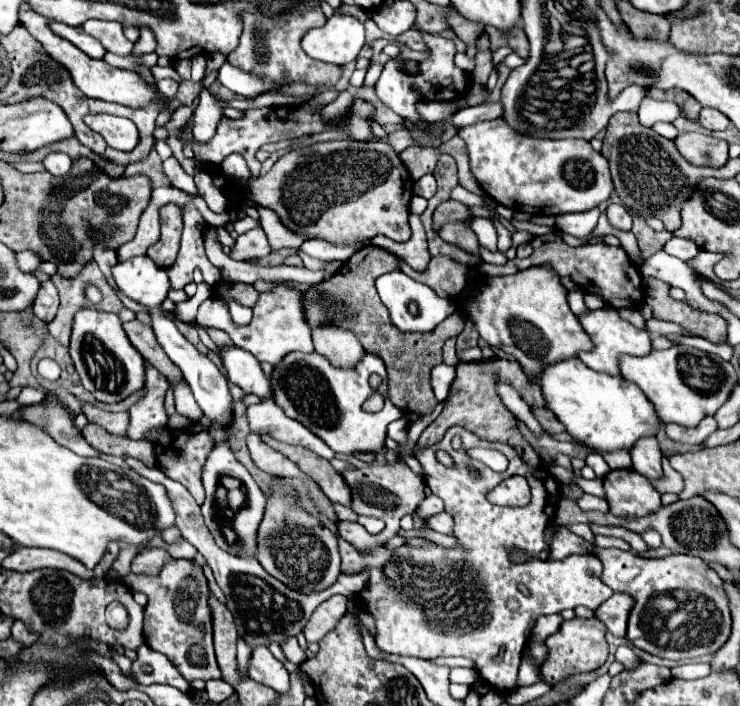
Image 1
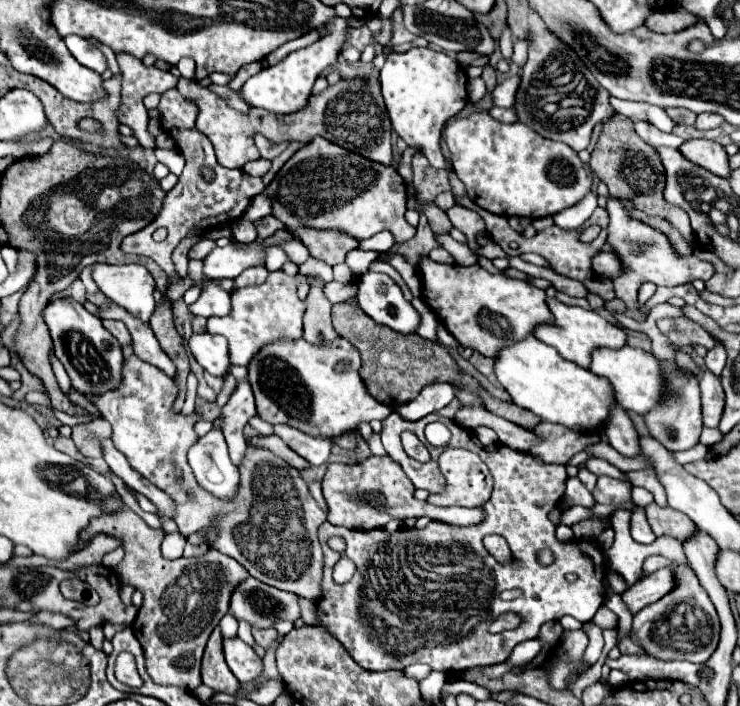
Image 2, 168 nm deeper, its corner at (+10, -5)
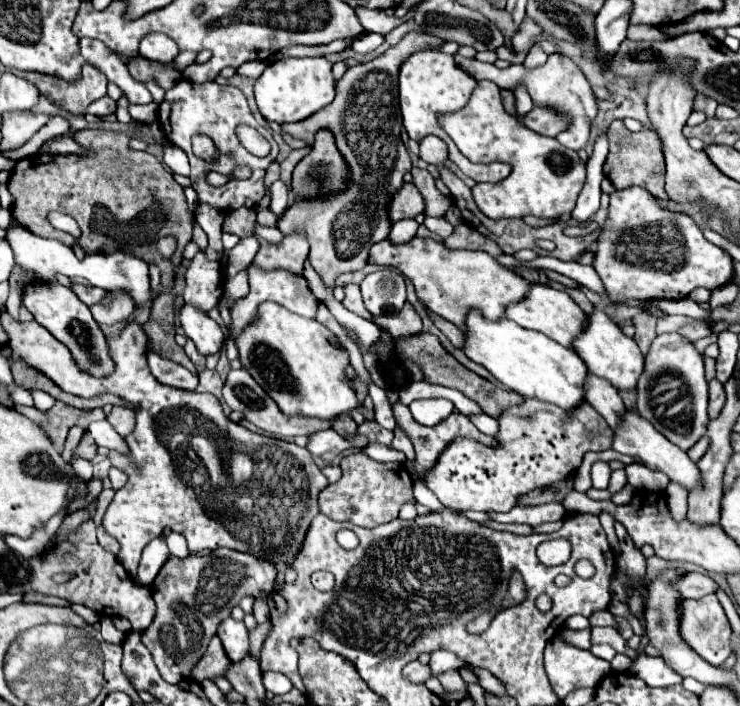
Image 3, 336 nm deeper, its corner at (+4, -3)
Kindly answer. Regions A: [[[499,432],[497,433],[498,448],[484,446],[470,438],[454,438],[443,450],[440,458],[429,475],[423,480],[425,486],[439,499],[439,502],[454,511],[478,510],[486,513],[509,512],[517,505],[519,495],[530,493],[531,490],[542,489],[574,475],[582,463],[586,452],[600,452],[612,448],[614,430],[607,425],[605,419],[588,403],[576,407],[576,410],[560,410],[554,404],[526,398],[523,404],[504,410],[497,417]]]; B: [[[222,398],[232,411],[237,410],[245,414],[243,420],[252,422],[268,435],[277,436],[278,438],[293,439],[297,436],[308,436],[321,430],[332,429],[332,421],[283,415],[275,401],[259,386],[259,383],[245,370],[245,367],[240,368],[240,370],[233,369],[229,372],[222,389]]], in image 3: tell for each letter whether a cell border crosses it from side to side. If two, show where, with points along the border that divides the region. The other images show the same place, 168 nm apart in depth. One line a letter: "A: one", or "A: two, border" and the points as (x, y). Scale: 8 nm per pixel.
A: one
B: one

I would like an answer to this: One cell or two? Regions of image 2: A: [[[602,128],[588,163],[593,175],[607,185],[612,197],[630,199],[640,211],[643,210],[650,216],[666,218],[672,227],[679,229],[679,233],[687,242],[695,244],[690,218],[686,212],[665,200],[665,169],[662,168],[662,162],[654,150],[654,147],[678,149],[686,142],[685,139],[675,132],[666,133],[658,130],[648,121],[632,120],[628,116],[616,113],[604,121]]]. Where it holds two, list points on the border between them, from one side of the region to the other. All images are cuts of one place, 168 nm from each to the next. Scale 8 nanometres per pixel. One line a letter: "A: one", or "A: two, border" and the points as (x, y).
A: two, border (635, 120), (633, 123), (634, 131), (653, 147)

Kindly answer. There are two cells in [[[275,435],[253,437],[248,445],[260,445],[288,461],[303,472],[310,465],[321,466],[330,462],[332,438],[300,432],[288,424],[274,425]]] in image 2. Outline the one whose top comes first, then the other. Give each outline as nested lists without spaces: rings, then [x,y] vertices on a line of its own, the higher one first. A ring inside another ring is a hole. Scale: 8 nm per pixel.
[[[288,424],[274,425],[274,432],[289,445],[289,448],[305,458],[310,465],[321,466],[321,464],[330,462],[331,446],[334,443],[332,438],[300,432]]]
[[[269,435],[265,437],[253,437],[247,441],[248,445],[260,445],[263,448],[269,449],[270,452],[276,453],[277,456],[288,461],[289,465],[292,465],[293,468],[297,468],[297,470],[300,470],[301,472],[310,466],[309,462],[307,462],[305,458],[299,456],[299,454],[294,452],[292,448],[289,448],[289,445],[286,444],[282,438],[279,438],[279,436]]]

